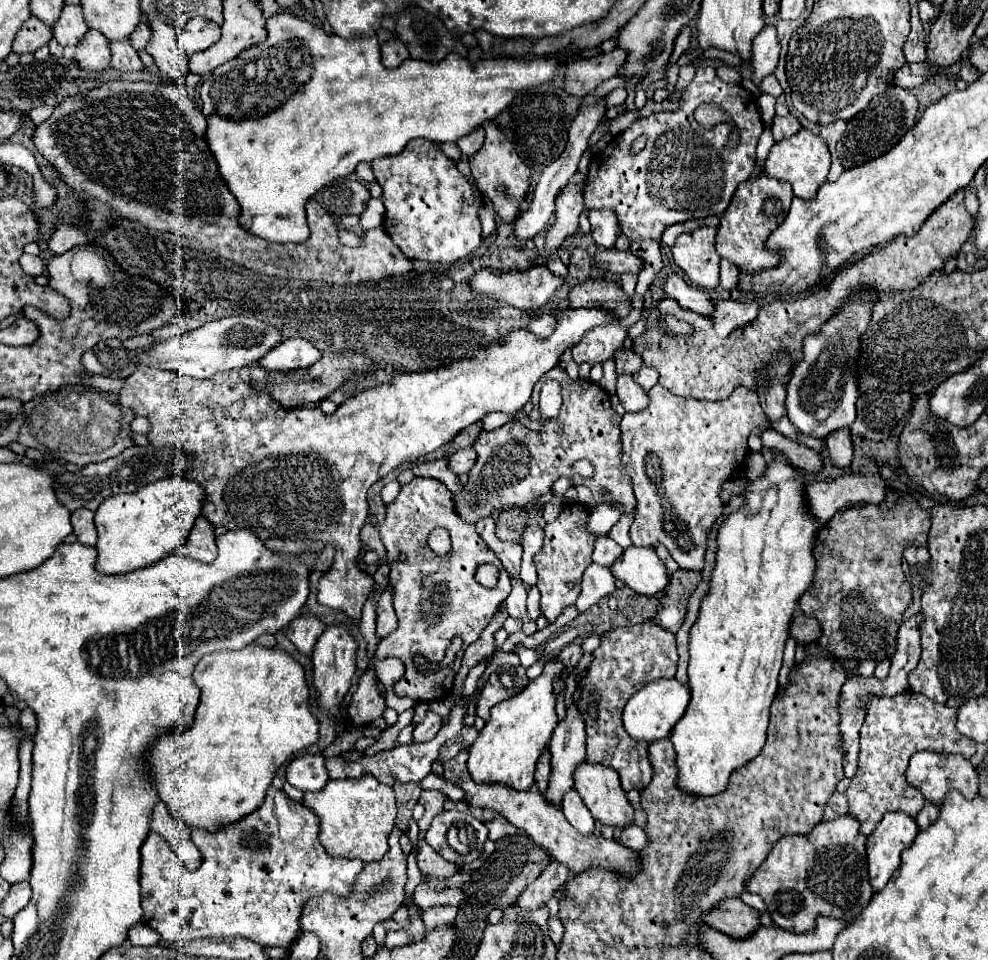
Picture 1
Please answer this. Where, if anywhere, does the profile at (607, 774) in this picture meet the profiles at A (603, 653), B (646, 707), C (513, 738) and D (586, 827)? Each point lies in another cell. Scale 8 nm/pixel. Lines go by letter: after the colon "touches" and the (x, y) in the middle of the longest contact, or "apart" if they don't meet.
A: touches (610, 767)
B: apart
C: apart
D: touches (584, 803)

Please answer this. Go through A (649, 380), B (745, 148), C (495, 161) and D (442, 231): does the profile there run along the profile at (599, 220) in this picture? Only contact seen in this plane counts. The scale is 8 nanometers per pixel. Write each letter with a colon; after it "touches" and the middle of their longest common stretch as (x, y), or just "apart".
A: apart
B: touches (612, 211)
C: apart
D: apart

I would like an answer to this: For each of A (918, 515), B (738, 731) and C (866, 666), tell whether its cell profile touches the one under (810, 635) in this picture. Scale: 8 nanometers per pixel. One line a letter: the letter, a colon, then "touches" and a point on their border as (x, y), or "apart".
A: touches (816, 621)
B: touches (790, 624)
C: apart

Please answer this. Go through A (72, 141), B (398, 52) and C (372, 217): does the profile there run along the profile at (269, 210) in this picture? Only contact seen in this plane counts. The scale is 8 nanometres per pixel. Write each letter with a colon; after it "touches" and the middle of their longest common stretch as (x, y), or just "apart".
A: touches (237, 201)
B: touches (389, 67)
C: apart

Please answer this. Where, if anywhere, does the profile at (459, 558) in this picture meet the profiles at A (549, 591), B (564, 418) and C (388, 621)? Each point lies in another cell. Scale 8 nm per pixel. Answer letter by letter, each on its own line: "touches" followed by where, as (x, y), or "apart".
A: apart
B: touches (459, 514)
C: touches (394, 613)

